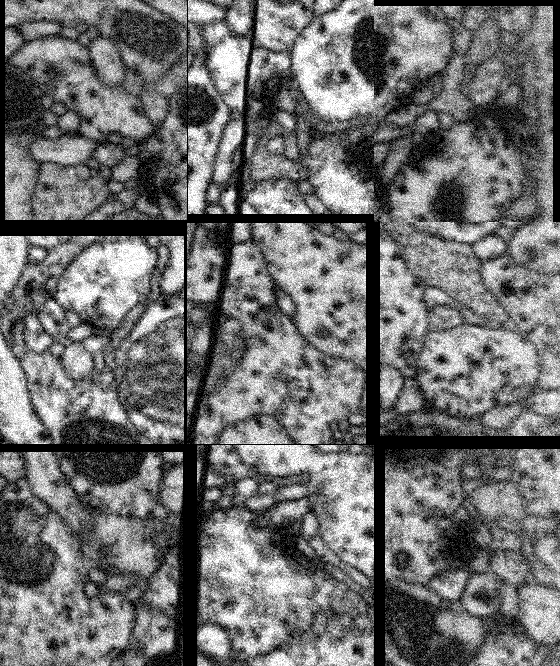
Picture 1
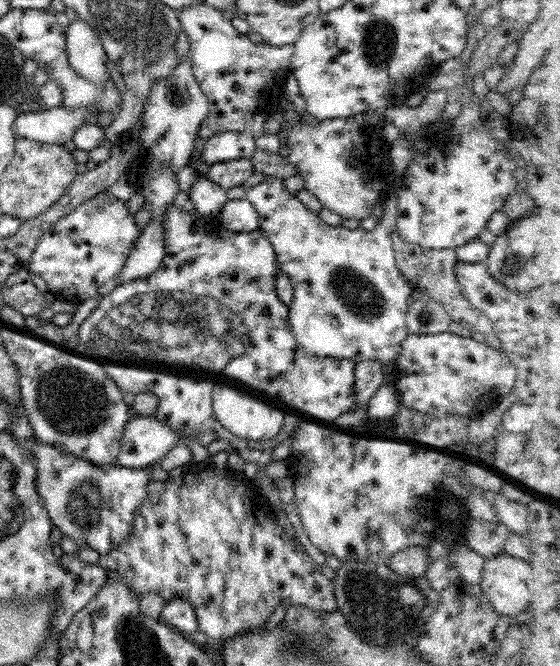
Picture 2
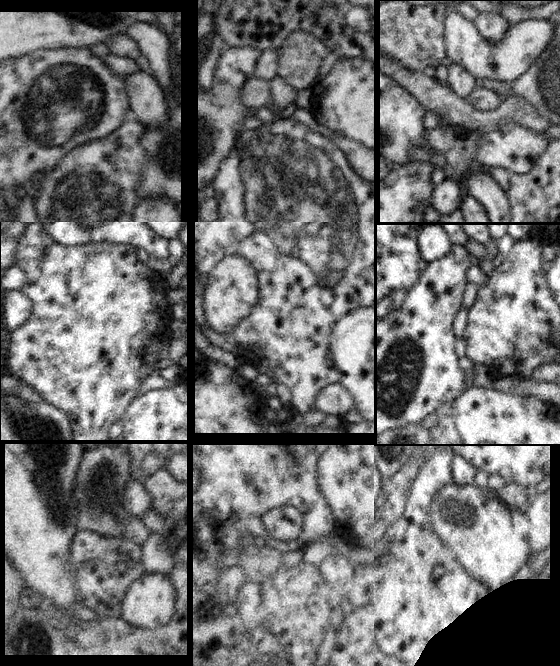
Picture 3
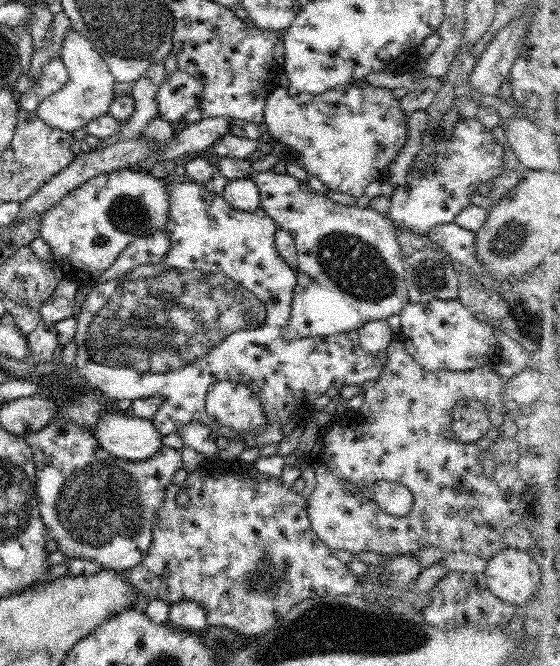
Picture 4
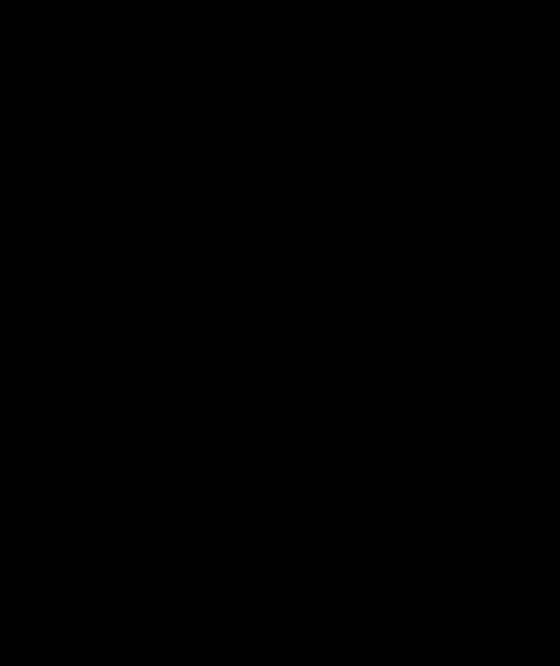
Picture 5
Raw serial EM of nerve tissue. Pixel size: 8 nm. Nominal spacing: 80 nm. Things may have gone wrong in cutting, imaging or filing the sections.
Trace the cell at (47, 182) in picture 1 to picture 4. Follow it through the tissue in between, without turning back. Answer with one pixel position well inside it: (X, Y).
(37, 152)

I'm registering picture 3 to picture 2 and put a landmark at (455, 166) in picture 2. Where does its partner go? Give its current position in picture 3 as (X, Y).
(547, 427)

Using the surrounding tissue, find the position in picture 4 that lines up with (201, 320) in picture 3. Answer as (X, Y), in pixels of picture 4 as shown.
(260, 447)

